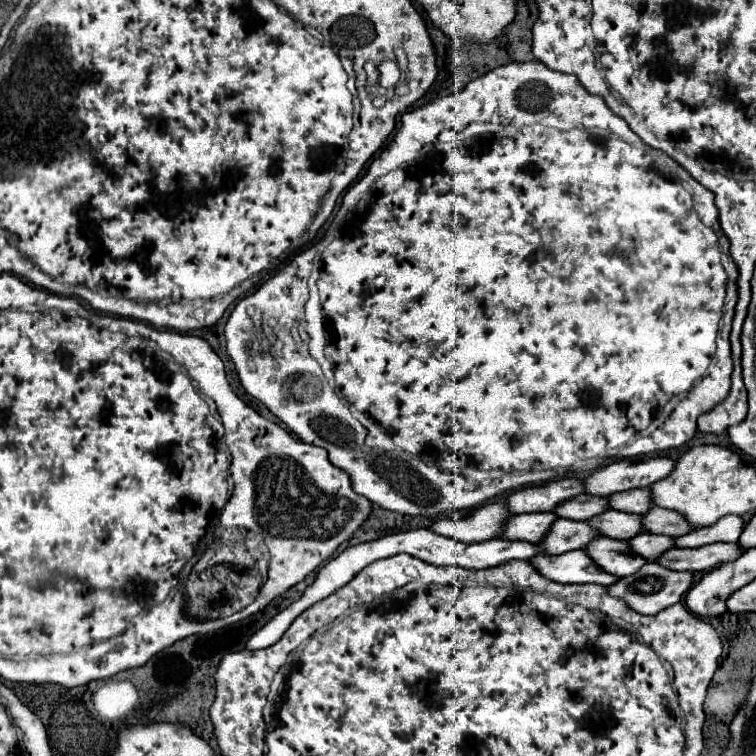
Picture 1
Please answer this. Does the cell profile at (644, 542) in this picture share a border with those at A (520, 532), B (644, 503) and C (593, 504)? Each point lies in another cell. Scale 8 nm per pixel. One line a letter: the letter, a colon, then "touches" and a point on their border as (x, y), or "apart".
A: apart
B: apart
C: apart

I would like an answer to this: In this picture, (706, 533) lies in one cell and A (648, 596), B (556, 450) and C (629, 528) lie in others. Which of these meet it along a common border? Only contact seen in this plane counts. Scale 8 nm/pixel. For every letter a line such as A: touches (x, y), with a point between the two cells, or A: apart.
A: apart
B: apart
C: apart

